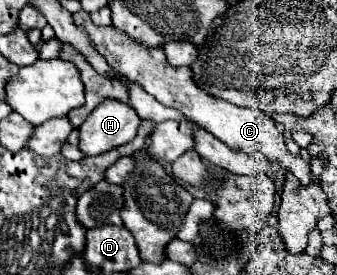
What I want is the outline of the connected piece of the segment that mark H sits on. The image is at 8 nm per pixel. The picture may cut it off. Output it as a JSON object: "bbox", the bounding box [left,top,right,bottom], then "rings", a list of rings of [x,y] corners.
{"bbox":[80,98,140,156],"rings":[[[114,98],[98,104],[96,110],[84,120],[80,130],[80,148],[86,156],[102,154],[132,142],[138,134],[140,116],[136,110]]]}

